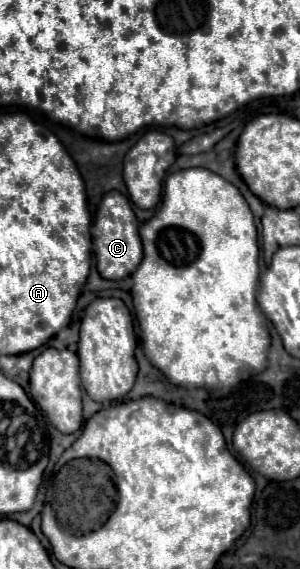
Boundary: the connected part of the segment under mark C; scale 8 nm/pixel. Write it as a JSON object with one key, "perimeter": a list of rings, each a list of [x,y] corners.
{"perimeter":[[[110,191],[104,195],[90,233],[92,233],[92,245],[98,261],[96,265],[104,279],[124,279],[142,261],[142,241],[138,235],[138,219],[128,203],[128,197],[124,197],[122,193]]]}

